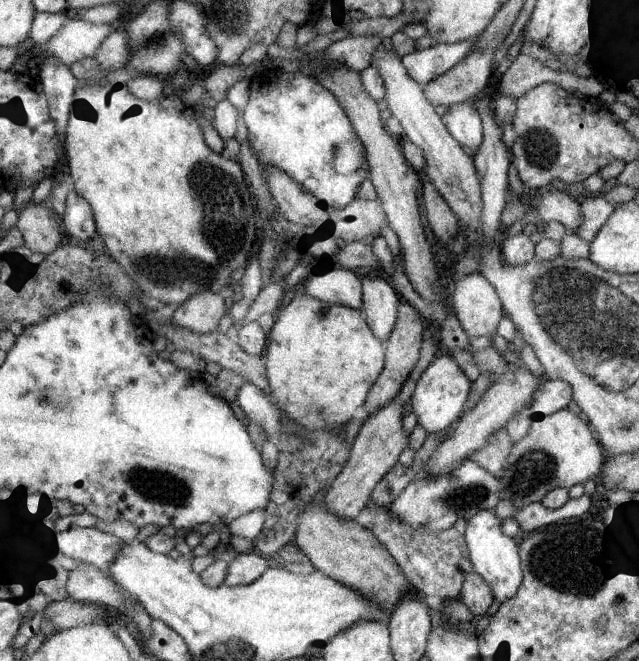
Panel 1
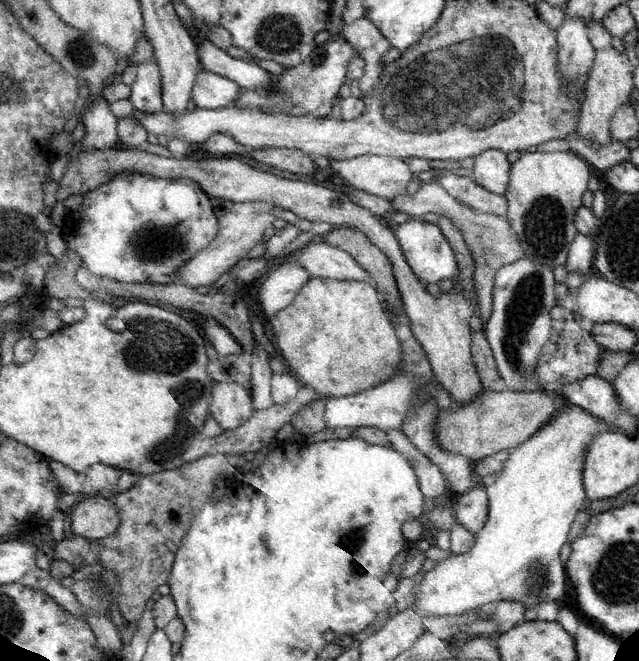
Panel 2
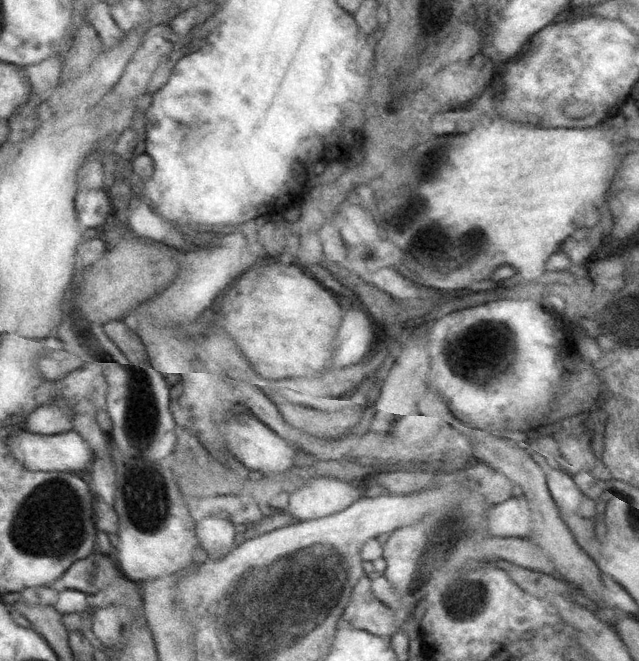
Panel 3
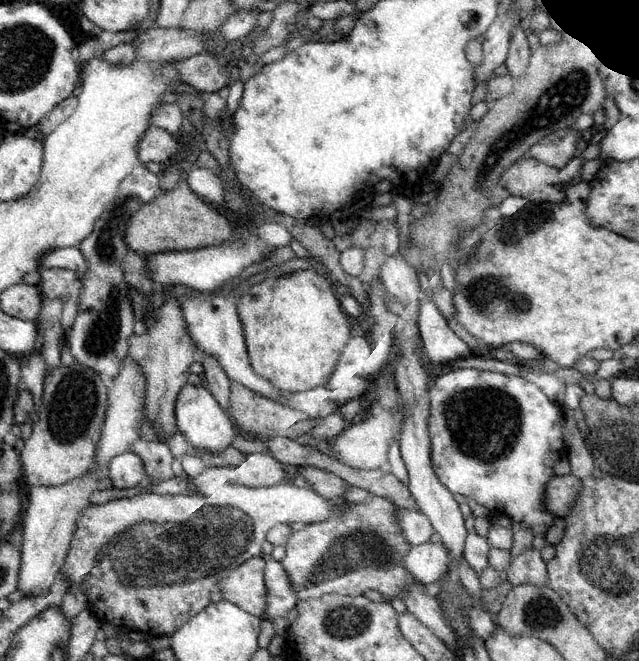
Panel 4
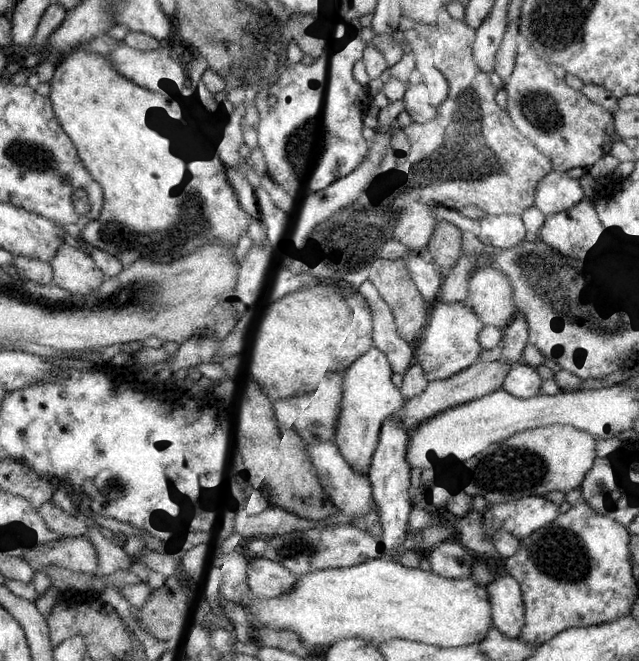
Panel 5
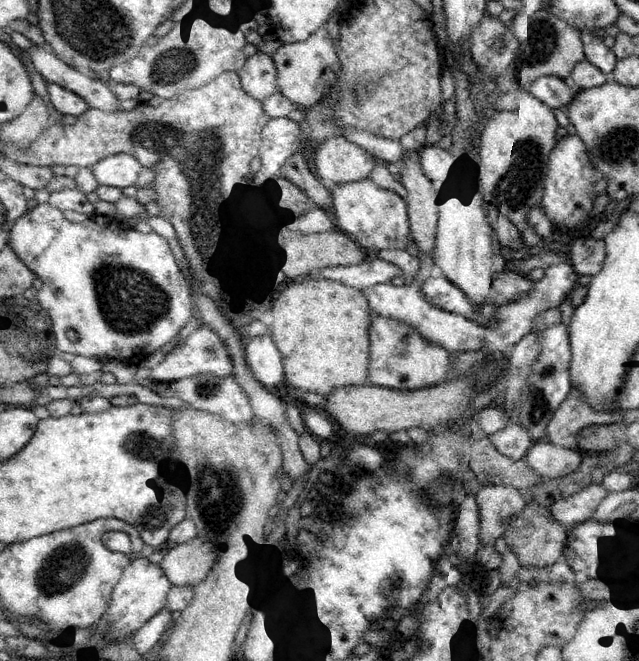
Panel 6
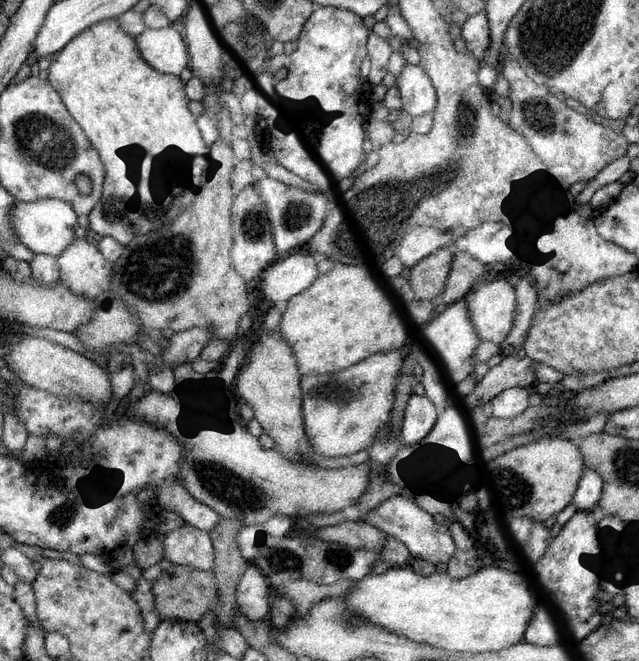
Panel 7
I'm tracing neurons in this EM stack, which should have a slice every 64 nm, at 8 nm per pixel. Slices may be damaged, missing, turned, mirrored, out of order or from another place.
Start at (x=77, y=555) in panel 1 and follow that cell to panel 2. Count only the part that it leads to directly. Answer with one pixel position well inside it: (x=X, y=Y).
(x=399, y=634)

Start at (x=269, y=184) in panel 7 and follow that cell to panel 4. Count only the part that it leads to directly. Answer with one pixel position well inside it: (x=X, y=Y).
(x=439, y=344)

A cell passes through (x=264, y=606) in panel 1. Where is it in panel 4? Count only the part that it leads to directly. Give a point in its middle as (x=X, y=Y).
(x=86, y=157)

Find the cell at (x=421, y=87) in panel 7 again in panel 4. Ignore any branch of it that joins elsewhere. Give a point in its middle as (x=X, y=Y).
(x=426, y=563)

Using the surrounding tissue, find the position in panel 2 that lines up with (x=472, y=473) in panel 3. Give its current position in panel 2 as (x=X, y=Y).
(x=228, y=146)

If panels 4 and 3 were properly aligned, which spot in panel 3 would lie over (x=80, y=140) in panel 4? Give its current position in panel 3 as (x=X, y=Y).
(x=15, y=236)

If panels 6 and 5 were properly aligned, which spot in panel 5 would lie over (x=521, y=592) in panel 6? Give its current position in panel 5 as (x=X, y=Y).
(x=125, y=611)

